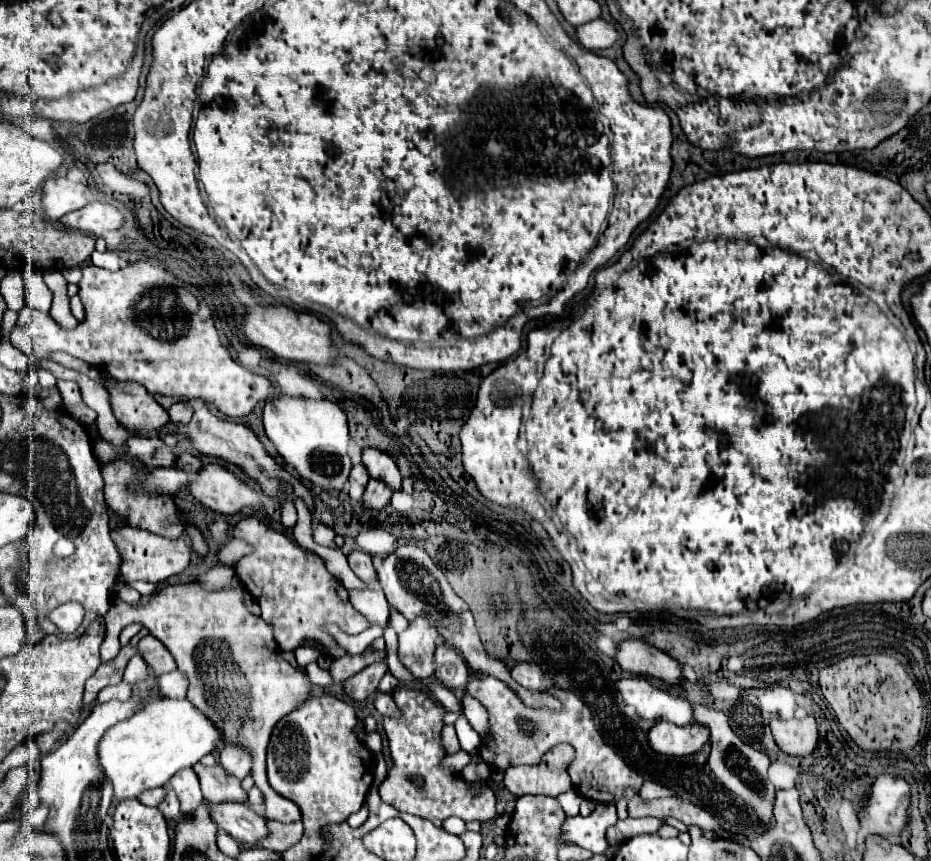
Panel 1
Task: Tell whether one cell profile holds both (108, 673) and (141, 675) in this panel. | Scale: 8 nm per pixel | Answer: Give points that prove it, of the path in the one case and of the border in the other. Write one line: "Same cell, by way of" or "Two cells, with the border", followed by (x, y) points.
Two cells, with the border (122, 681), (123, 674), (125, 668), (127, 667), (127, 664), (129, 663), (129, 660), (131, 660), (131, 658), (137, 652)

